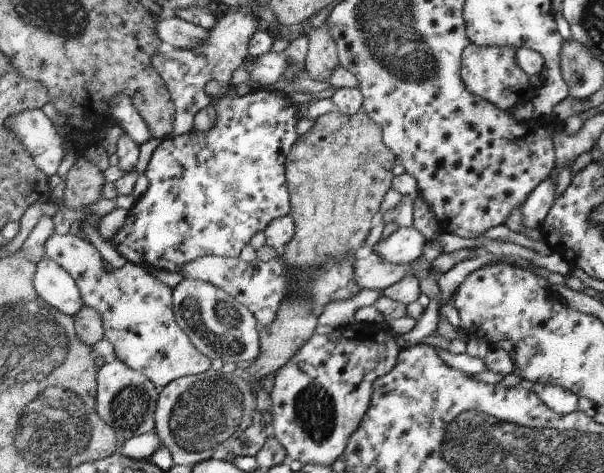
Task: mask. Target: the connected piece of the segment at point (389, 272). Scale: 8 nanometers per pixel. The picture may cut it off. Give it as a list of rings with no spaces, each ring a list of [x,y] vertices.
[[[375,252],[355,261],[355,277],[361,290],[383,291],[397,283],[404,275],[416,275],[420,281],[423,276],[429,276],[429,266],[423,257],[412,264],[395,265],[382,260]]]

